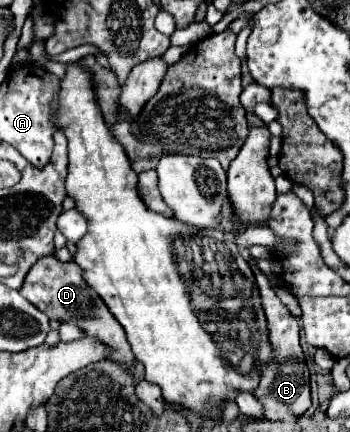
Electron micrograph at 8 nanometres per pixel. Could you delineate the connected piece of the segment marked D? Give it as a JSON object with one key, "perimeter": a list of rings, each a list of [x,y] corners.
{"perimeter":[[[56,257],[38,259],[38,263],[26,275],[24,285],[20,289],[20,295],[26,297],[40,311],[44,311],[50,319],[58,319],[62,323],[78,325],[86,335],[100,339],[104,345],[108,345],[112,349],[112,355],[110,355],[112,361],[124,363],[124,365],[132,363],[134,355],[132,355],[132,349],[126,341],[126,333],[124,333],[122,325],[112,317],[112,313],[108,311],[104,301],[98,297],[98,293],[94,293],[88,287],[88,283],[82,279],[80,267],[74,261],[62,263]]]}

